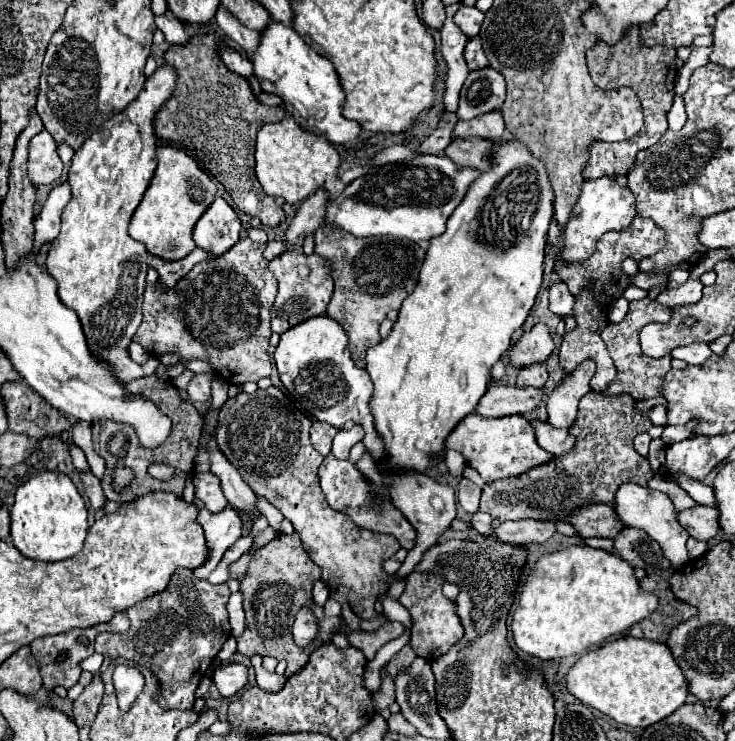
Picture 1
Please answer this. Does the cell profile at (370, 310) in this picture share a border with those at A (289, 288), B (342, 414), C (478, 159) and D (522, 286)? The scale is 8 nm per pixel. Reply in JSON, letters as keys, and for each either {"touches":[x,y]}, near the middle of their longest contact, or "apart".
{"A":{"touches":[331,277]},"B":{"touches":[347,341]},"C":"apart","D":{"touches":[416,283]}}

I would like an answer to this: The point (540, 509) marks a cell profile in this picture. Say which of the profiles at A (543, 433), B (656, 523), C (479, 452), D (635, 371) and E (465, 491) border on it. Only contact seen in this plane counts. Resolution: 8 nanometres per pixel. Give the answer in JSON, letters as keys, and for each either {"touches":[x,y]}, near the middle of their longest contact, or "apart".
{"A":{"touches":[572,447]},"B":{"touches":[624,483]},"C":{"touches":[520,473]},"D":{"touches":[619,393]},"E":{"touches":[479,500]}}

